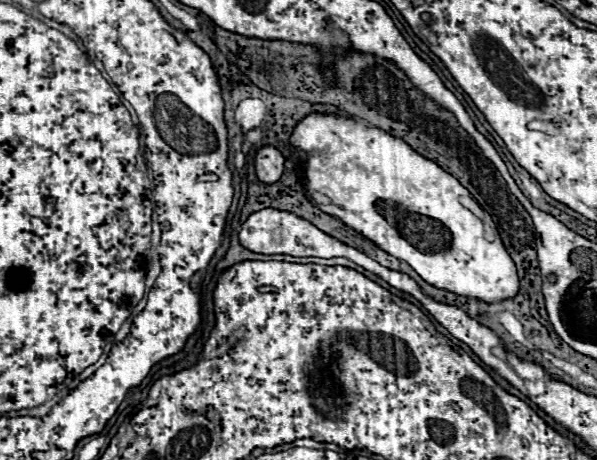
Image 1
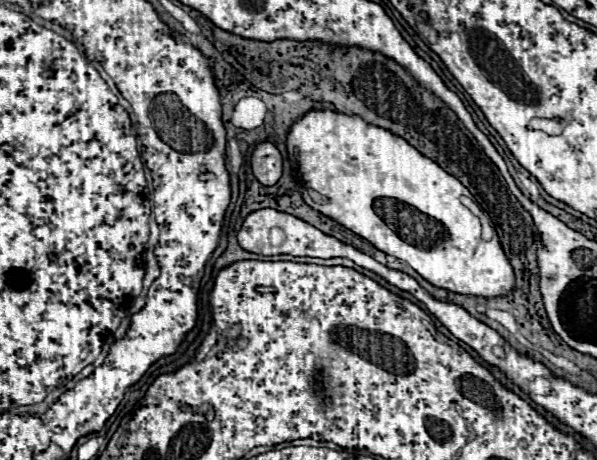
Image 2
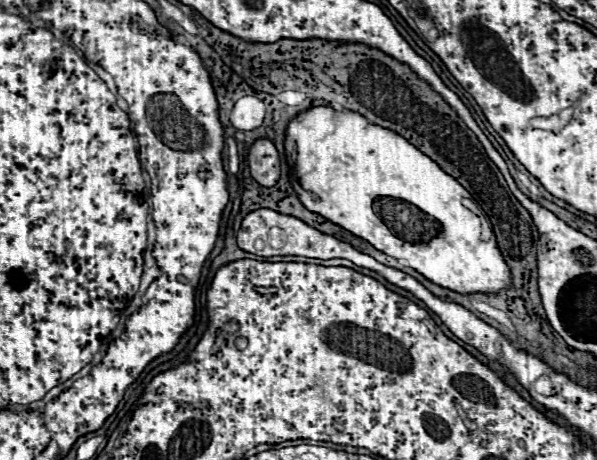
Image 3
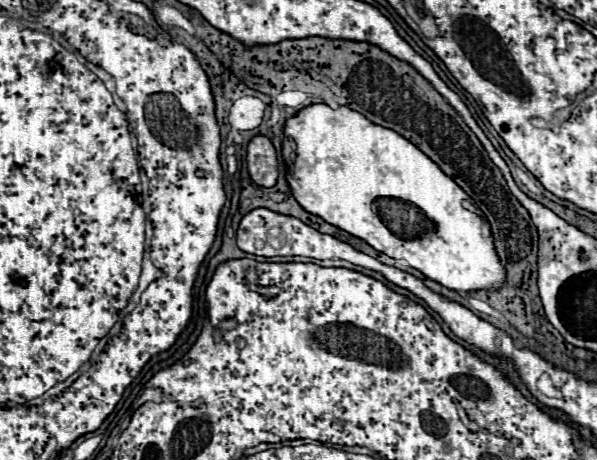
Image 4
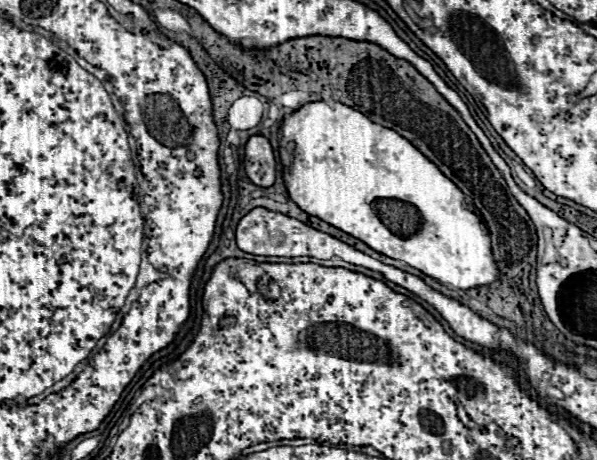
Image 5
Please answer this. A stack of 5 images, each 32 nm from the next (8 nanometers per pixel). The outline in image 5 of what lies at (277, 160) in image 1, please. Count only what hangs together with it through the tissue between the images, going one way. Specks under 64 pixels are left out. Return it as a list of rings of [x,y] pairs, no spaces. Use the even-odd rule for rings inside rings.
[[[252,136],[244,148],[244,170],[256,186],[272,186],[276,178],[276,160],[268,138]]]

